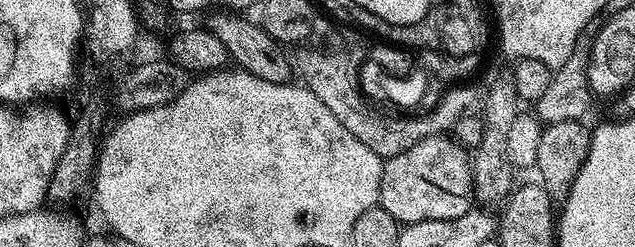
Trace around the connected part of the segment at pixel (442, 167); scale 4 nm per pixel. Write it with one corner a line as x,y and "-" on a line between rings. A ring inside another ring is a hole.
448,134
432,135
419,141
419,145
411,145
411,149
384,160
379,205
401,225
463,217
463,213
475,207
470,152

